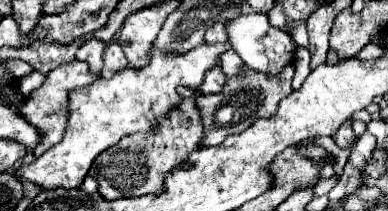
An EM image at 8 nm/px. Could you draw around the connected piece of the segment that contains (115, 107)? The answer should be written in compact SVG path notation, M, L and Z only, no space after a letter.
M230 41L226 43L202 43L188 53L160 53L160 49L152 49L150 63L142 69L126 67L116 73L112 79L98 79L90 87L78 87L70 91L70 121L64 133L64 139L48 149L34 163L24 165L16 175L24 177L44 189L72 189L78 187L92 161L116 145L124 135L132 135L136 131L154 133L158 129L160 119L168 117L168 113L176 111L182 97L178 87L188 87L198 91L204 75L218 67L222 53L232 49Z

